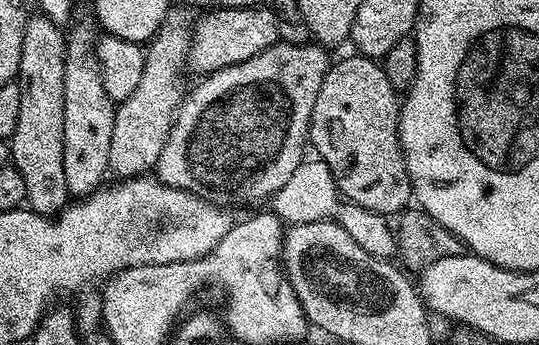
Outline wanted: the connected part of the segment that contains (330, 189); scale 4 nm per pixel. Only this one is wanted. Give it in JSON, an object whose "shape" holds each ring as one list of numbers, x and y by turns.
{"shape":[[302,161,299,169,291,173,291,177,271,196,271,210,279,216,282,223,292,225,307,225,315,221,335,222,349,234,366,253,376,259,392,260,397,253,397,236,395,227,386,216,375,213,371,209,363,209,363,205,351,203,342,195,334,181,329,168,324,165,309,167,309,163]]}

